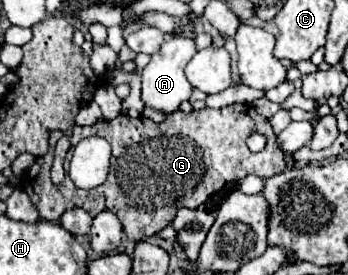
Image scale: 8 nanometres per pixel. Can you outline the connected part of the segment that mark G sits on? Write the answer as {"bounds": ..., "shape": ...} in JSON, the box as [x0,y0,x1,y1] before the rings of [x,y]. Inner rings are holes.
{"bounds":[25,105,285,241],"shape":[[[231,105],[219,111],[209,107],[191,113],[175,111],[167,115],[167,121],[161,125],[147,117],[119,115],[113,121],[99,121],[89,127],[75,125],[69,141],[75,147],[81,139],[93,135],[107,139],[113,147],[111,173],[103,185],[89,191],[79,191],[71,179],[65,177],[65,181],[61,185],[53,185],[51,191],[35,191],[35,177],[41,175],[47,179],[47,163],[51,163],[51,157],[47,159],[47,155],[39,157],[25,175],[25,191],[39,209],[41,219],[59,221],[61,215],[73,207],[81,207],[93,217],[109,209],[119,215],[127,237],[141,241],[143,237],[151,237],[171,225],[175,211],[183,207],[197,209],[227,183],[241,181],[249,173],[271,177],[285,169],[283,149],[275,143],[275,133],[269,119],[259,115],[255,109],[251,115],[249,105]],[[253,131],[267,137],[267,147],[261,153],[251,153],[245,145]]]}

